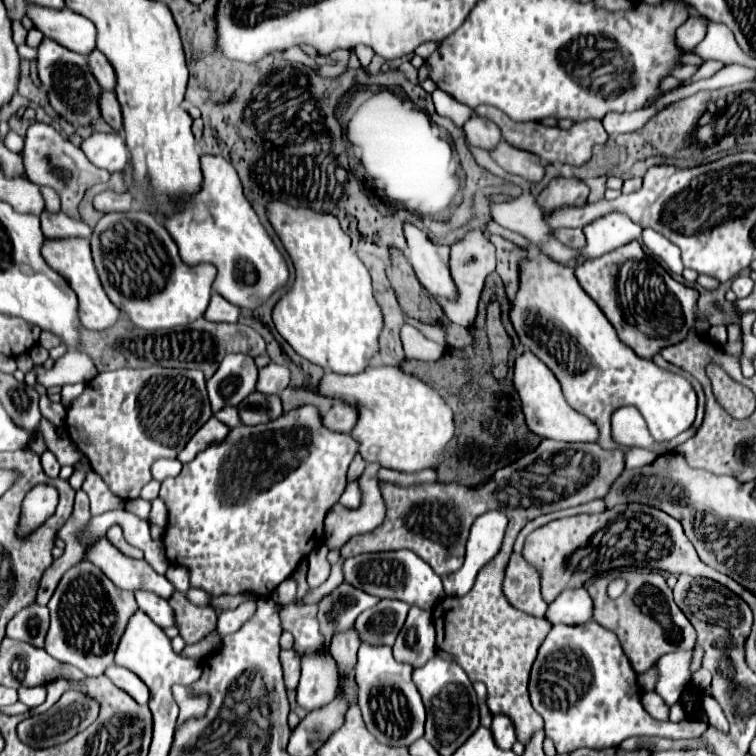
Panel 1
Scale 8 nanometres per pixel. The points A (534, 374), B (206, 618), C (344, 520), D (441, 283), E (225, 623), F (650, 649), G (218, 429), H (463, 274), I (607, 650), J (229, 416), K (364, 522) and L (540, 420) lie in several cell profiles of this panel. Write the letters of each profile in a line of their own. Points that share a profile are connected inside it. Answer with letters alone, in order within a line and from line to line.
A L
B
C K
D
E
F
G
H
I
J

